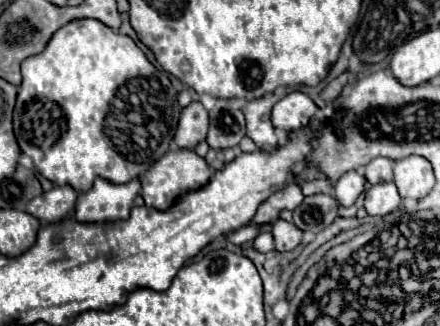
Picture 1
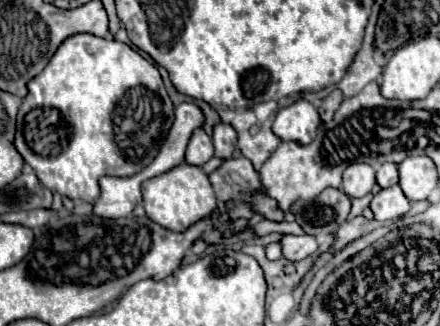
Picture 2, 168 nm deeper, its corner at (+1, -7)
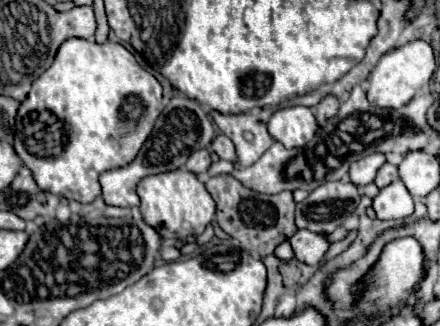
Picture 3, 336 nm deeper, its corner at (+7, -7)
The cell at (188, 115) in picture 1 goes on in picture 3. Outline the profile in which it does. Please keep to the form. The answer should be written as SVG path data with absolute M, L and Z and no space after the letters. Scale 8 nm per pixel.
M200 148L200 150L192 152L192 156L190 156L188 162L186 162L186 168L188 168L190 172L194 172L194 174L200 174L200 172L206 172L210 164L212 164L210 152L208 152L206 148Z

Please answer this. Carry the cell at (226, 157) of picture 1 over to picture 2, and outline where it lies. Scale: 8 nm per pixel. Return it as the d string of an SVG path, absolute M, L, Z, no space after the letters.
M244 156L236 160L226 160L216 172L210 174L210 182L220 202L246 202L250 204L252 212L264 216L266 220L284 220L284 212L280 210L278 202L266 196L258 172Z

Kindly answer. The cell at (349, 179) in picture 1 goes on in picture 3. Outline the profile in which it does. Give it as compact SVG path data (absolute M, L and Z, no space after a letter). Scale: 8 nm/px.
M372 154L372 156L366 156L366 158L358 160L358 162L352 162L350 170L348 170L350 172L350 182L356 184L358 188L364 188L364 186L372 184L374 178L376 178L378 168L384 162L386 162L384 154Z

